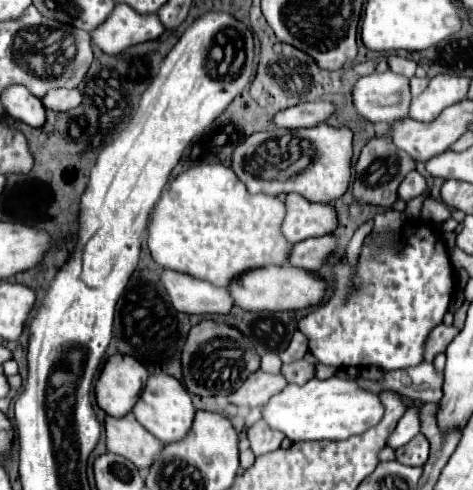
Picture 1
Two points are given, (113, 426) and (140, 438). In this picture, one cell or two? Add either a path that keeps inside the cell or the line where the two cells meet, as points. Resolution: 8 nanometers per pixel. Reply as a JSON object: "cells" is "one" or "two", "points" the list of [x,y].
{"cells":"one","points":[[126,430]]}

